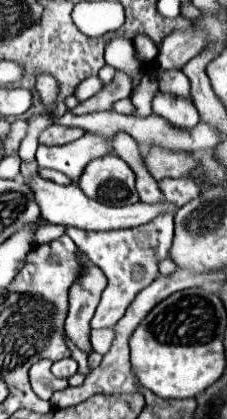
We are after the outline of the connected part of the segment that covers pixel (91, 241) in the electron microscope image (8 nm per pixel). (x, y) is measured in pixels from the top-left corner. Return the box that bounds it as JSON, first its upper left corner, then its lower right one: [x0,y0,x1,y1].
[66,216,174,328]

